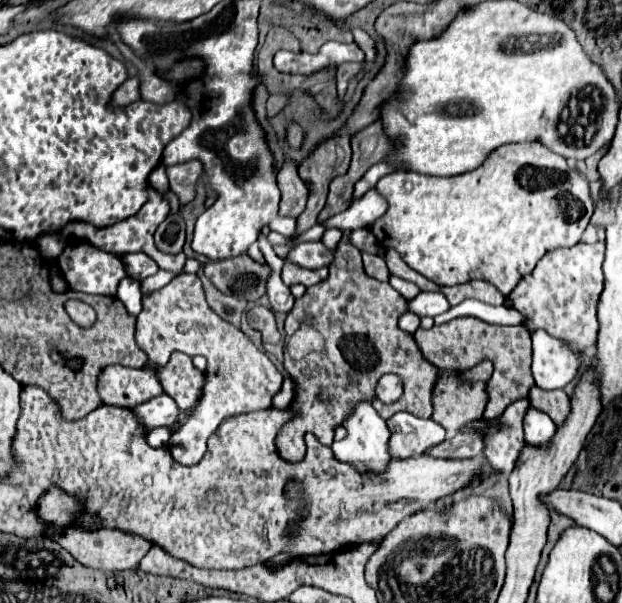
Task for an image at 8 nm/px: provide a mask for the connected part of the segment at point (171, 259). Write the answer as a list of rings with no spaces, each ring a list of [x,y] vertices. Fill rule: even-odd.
[[[148,185],[148,201],[146,205],[142,205],[142,209],[134,215],[134,217],[128,217],[126,221],[118,221],[118,225],[108,225],[106,229],[96,229],[94,225],[86,225],[82,221],[70,221],[70,225],[64,225],[64,231],[70,235],[70,237],[76,237],[76,239],[84,239],[92,245],[96,245],[98,249],[102,251],[108,251],[108,253],[136,253],[136,251],[142,251],[150,257],[154,257],[158,261],[158,266],[166,271],[172,271],[174,275],[182,275],[184,271],[184,265],[186,265],[187,257],[184,252],[180,252],[176,255],[165,254],[154,247],[154,231],[156,227],[170,215],[170,205],[168,201],[164,199],[164,195],[160,191],[156,191],[154,187]]]

